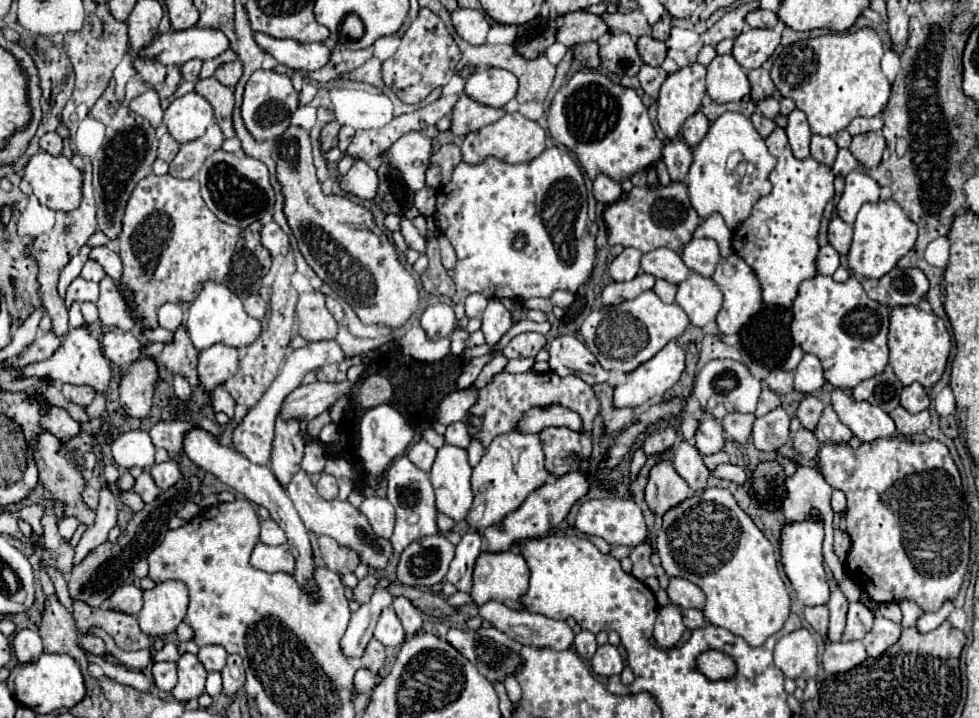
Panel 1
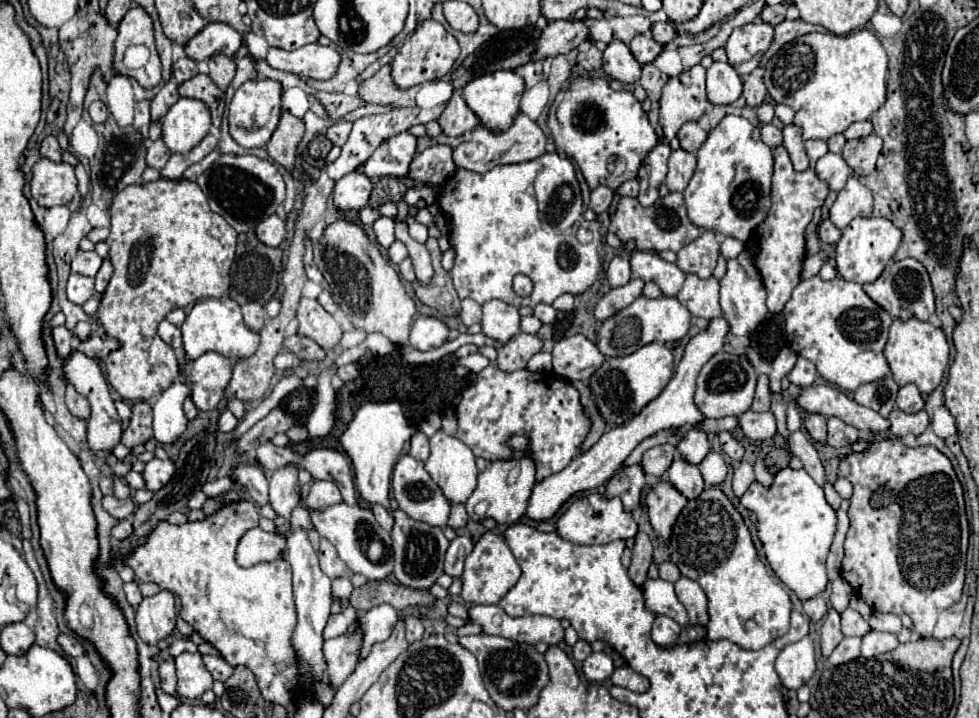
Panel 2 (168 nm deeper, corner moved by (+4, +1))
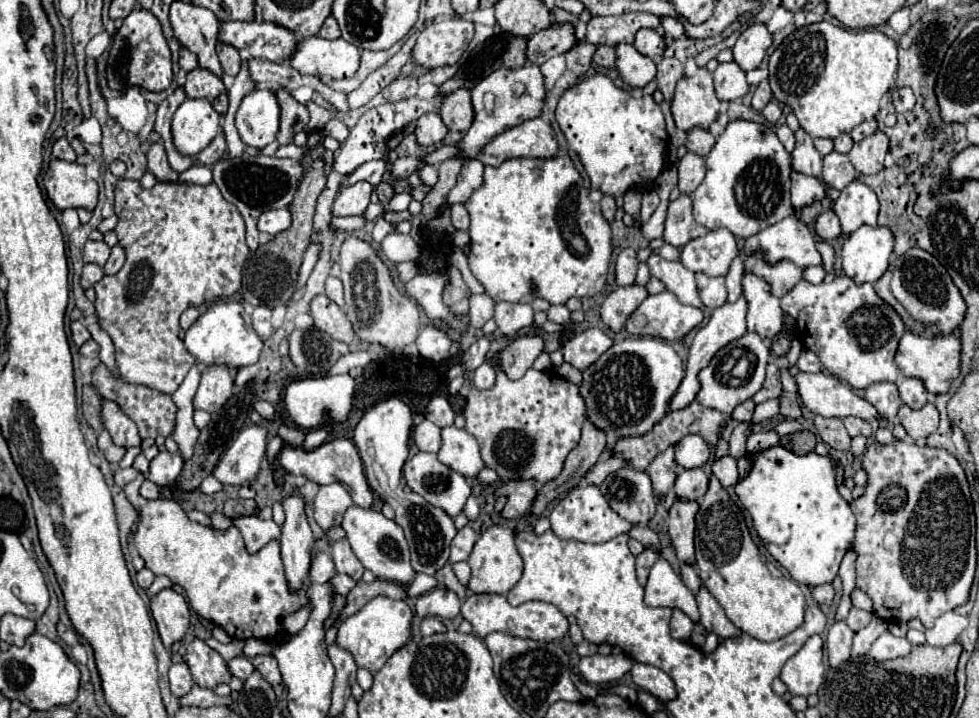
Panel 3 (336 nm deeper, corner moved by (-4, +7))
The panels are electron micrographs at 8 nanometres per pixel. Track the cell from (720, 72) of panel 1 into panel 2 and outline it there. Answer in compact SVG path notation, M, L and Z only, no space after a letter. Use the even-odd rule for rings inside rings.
M713 63L707 69L707 95L713 105L729 105L741 97L741 79L729 63Z

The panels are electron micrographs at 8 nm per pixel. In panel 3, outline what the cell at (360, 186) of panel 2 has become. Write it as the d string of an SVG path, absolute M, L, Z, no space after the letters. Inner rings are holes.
M357 181L355 185L345 187L339 195L337 201L333 203L333 215L361 215L365 213L369 205L373 187L367 181Z

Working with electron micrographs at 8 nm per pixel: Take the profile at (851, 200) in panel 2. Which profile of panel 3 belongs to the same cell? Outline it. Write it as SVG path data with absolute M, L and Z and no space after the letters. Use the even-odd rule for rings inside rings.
M855 179L841 191L839 199L833 205L833 211L841 219L841 229L847 235L861 225L877 225L879 201L869 185Z

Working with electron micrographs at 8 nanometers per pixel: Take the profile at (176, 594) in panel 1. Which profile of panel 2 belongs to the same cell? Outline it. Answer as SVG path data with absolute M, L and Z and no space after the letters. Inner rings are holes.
M161 591L145 597L135 613L137 633L147 645L157 645L175 629L175 597L171 591Z

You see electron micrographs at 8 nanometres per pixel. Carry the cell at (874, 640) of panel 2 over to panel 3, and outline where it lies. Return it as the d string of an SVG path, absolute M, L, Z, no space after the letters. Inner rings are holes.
M887 631L887 633L883 633L883 635L871 645L869 655L871 655L873 659L877 659L877 661L885 661L885 659L895 659L895 657L907 655L911 649L913 649L913 645L911 645L907 639L895 637L895 635L891 635L891 633Z

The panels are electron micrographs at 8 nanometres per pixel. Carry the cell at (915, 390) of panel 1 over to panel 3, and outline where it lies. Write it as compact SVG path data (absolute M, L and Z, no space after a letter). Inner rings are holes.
M915 377L913 379L903 379L899 383L899 395L901 395L903 403L909 405L911 409L921 409L927 403L927 397L929 397L923 381L915 379Z

